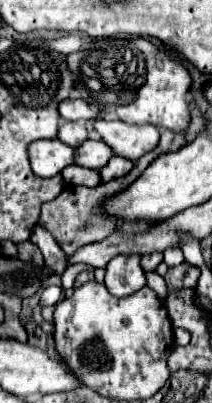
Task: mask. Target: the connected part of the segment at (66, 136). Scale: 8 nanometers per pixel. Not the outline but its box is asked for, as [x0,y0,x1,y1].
[57,122,87,148]

